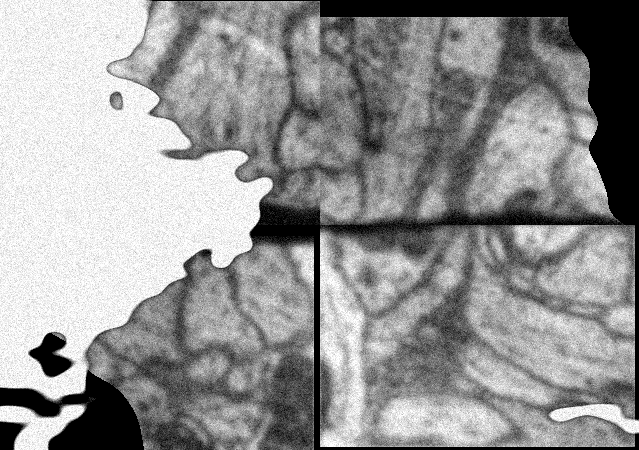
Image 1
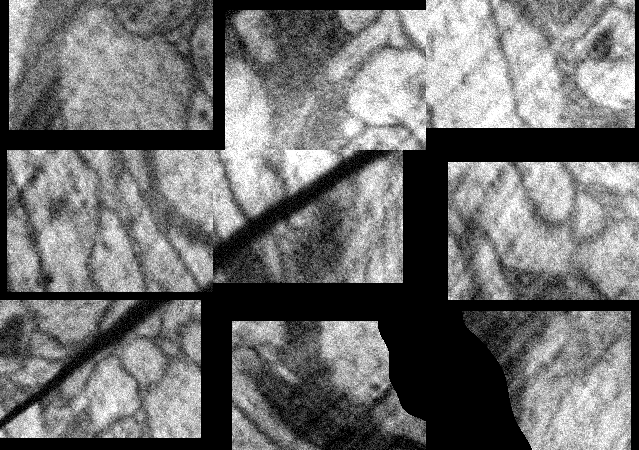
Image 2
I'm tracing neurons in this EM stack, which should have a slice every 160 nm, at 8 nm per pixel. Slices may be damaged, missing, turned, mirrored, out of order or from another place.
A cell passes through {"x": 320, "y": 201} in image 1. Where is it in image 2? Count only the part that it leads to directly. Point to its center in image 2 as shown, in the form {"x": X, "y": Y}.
{"x": 111, "y": 395}

